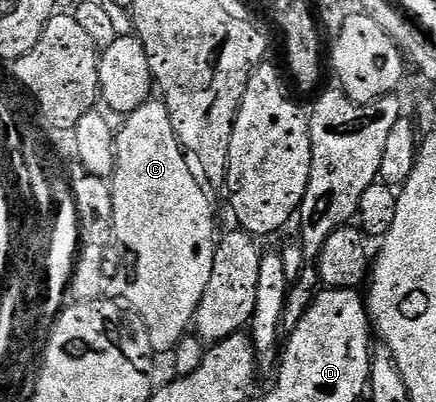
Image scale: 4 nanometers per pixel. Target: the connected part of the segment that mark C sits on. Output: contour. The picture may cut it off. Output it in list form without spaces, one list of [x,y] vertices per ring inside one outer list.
[[[145,102],[124,116],[122,123],[125,124],[116,132],[117,156],[111,176],[111,226],[118,245],[126,247],[133,258],[133,264],[121,283],[121,295],[137,310],[138,317],[142,319],[138,320],[149,334],[149,344],[154,352],[169,353],[190,330],[199,301],[203,301],[203,289],[207,289],[207,281],[211,281],[211,265],[215,265],[219,230],[217,231],[217,219],[213,216],[213,203],[209,200],[208,193],[201,188],[202,180],[195,174],[181,141],[177,138],[169,110],[164,102],[156,102]]]

